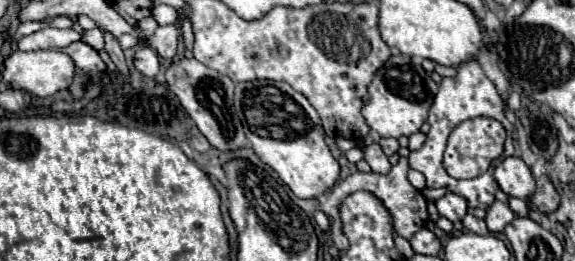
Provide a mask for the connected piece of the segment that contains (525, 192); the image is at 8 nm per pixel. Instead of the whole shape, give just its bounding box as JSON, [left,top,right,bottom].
[494,156,536,200]

